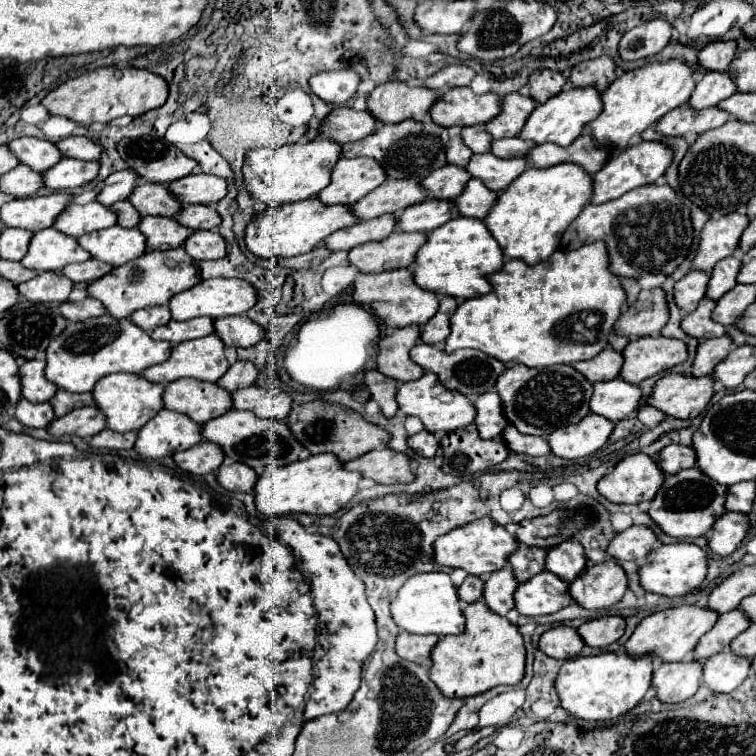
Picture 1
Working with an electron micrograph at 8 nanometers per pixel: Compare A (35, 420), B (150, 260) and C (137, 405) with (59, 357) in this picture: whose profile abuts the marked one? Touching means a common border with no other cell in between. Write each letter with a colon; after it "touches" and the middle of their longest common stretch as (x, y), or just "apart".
A: apart
B: touches (115, 317)
C: touches (113, 373)

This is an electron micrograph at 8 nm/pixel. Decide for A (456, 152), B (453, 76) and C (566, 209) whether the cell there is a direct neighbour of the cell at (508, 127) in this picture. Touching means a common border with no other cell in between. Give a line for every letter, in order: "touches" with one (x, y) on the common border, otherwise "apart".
A: apart
B: apart
C: apart

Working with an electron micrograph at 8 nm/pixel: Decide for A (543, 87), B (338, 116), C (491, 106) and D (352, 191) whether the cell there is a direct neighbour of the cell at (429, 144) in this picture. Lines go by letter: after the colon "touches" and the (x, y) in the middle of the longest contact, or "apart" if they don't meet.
A: apart
B: touches (363, 137)
C: touches (436, 123)
D: touches (371, 158)

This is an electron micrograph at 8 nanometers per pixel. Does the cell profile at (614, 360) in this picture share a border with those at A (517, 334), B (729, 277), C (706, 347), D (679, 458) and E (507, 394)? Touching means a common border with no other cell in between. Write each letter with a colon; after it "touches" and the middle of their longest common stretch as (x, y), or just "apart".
A: touches (591, 357)
B: apart
C: apart
D: apart
E: touches (582, 374)

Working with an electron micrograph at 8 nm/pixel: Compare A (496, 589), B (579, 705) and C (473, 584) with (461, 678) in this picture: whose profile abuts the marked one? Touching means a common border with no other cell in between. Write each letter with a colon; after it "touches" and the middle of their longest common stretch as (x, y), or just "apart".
A: touches (491, 609)
B: apart
C: touches (473, 602)

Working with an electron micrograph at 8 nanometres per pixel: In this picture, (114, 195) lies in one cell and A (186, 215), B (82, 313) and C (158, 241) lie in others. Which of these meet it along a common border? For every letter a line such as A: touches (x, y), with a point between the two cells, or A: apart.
A: apart
B: apart
C: apart

